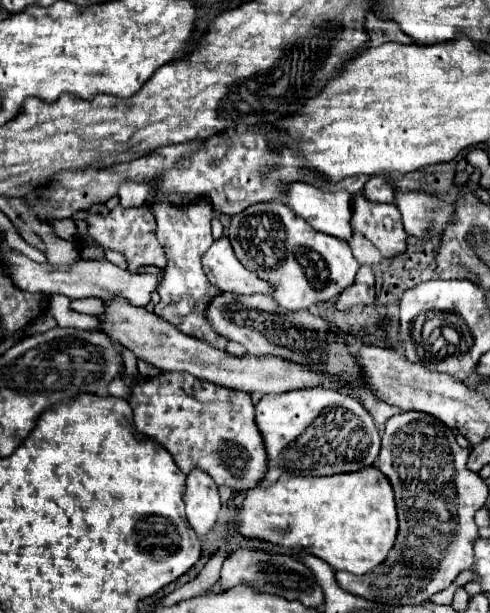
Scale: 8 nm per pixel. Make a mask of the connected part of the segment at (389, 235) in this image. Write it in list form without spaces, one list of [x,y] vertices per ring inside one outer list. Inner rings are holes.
[[[362,191],[354,195],[352,229],[356,233],[362,233],[368,241],[372,241],[372,245],[382,253],[382,257],[396,257],[406,251],[406,233],[396,205],[374,205],[362,197]]]

